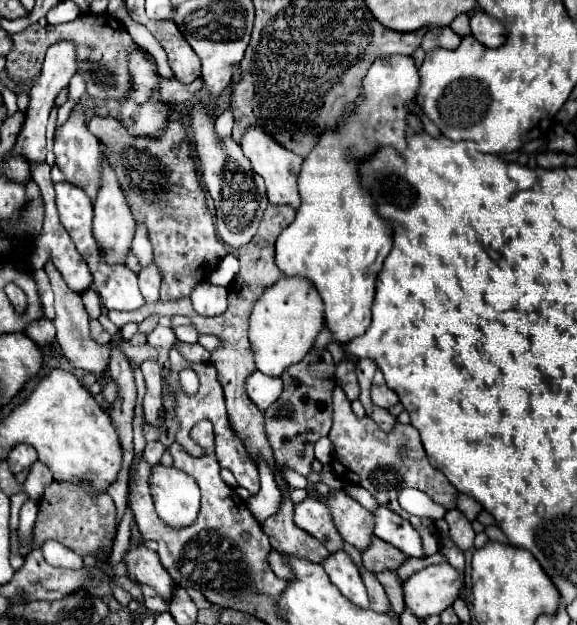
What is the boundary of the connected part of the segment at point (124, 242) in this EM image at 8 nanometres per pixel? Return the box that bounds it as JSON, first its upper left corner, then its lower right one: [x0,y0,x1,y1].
[92,159,136,265]

